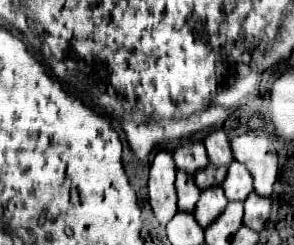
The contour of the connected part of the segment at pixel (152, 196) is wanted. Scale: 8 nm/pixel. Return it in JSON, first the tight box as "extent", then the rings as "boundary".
{"extent":[149,151,177,225],"boundary":[[[159,151],[151,163],[149,173],[149,203],[161,225],[167,225],[169,219],[177,213],[177,195],[175,195],[175,163],[171,151]]]}

